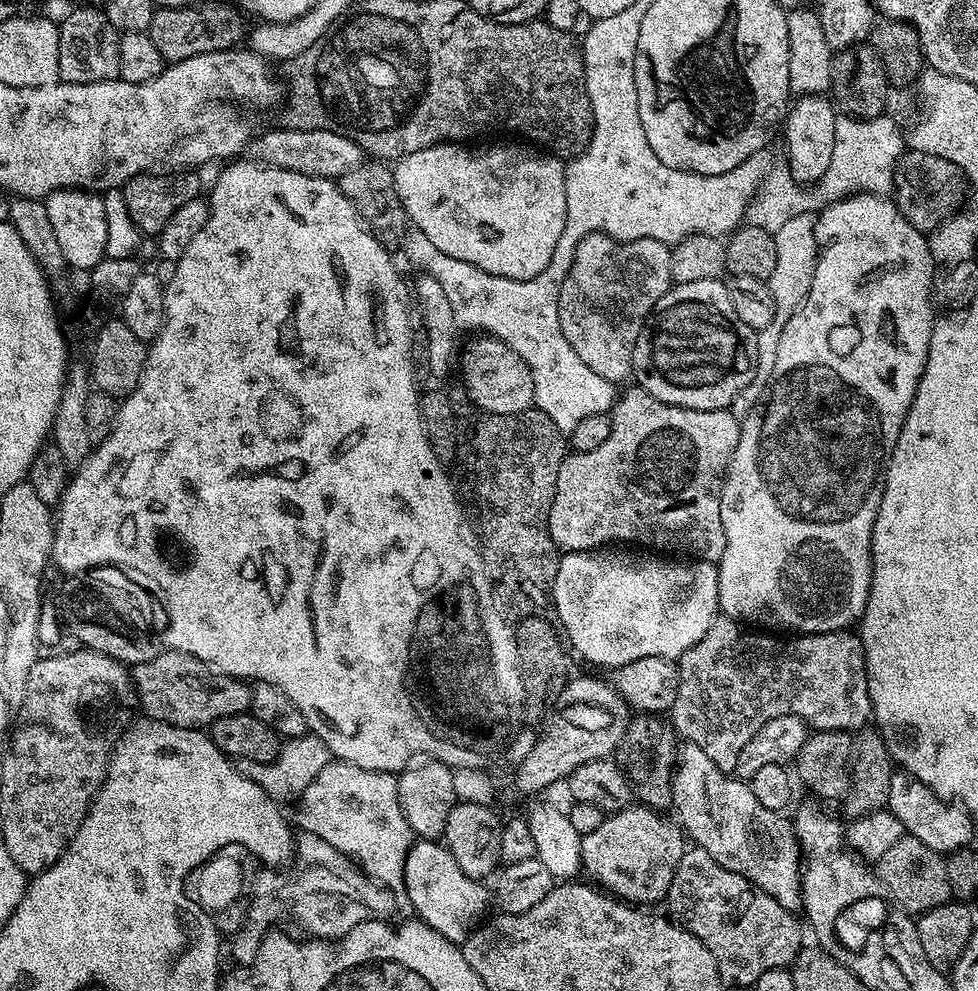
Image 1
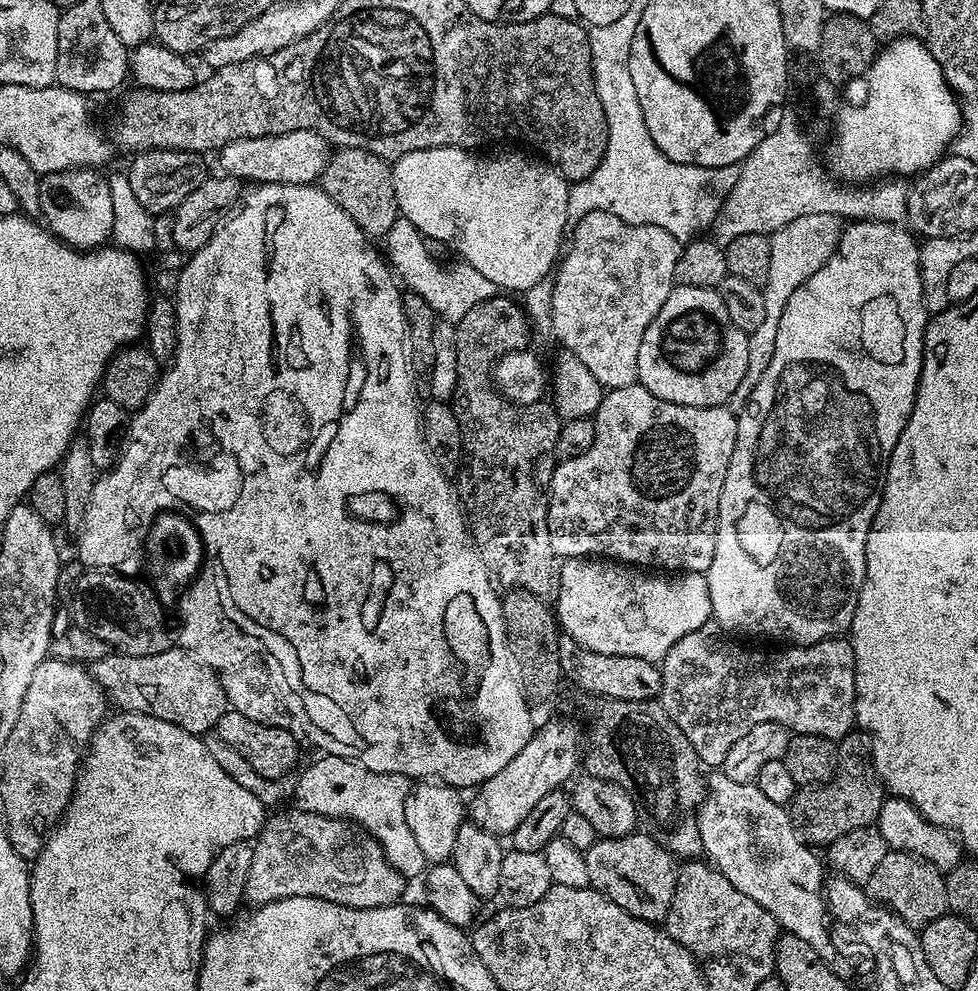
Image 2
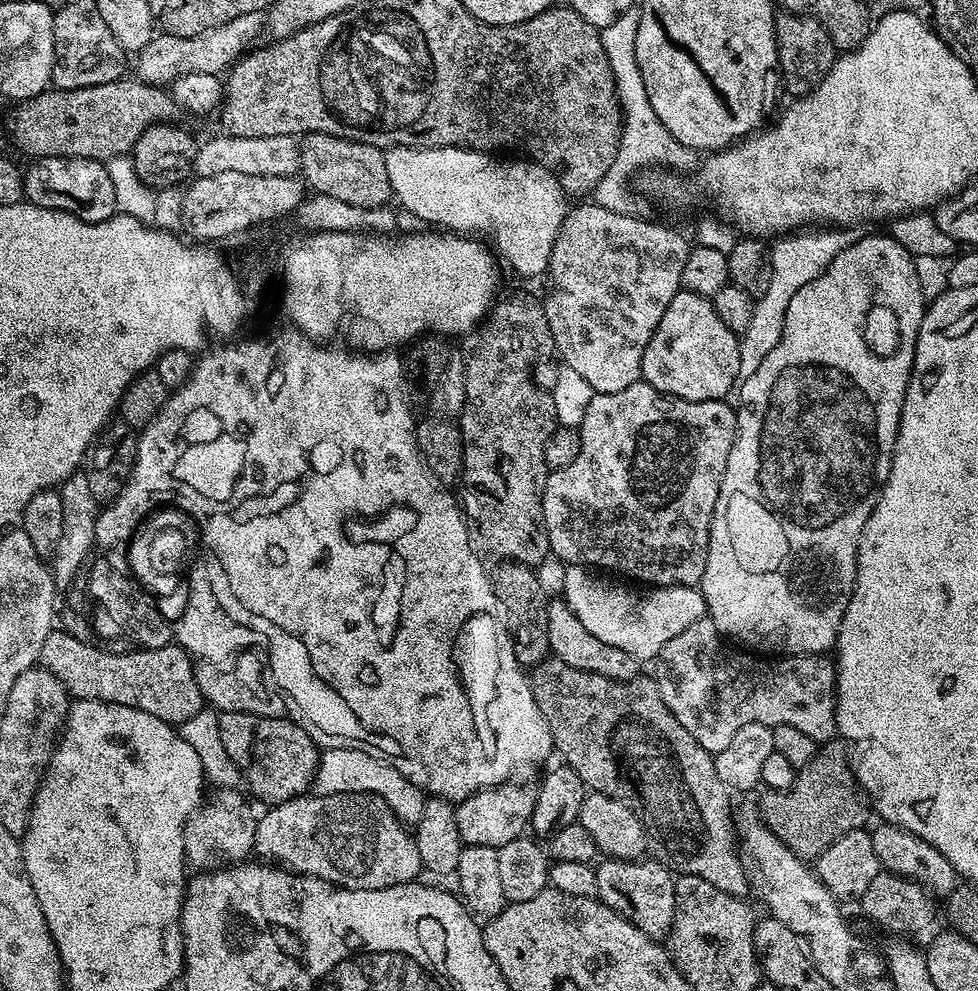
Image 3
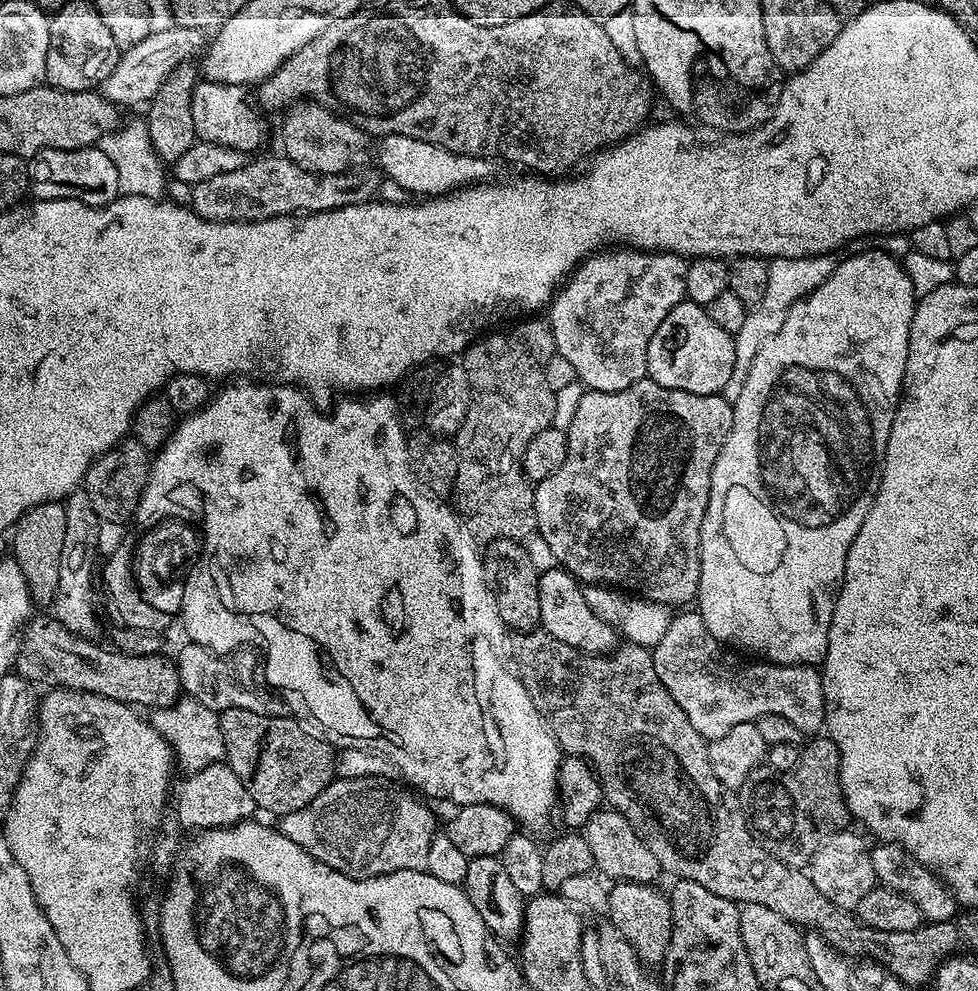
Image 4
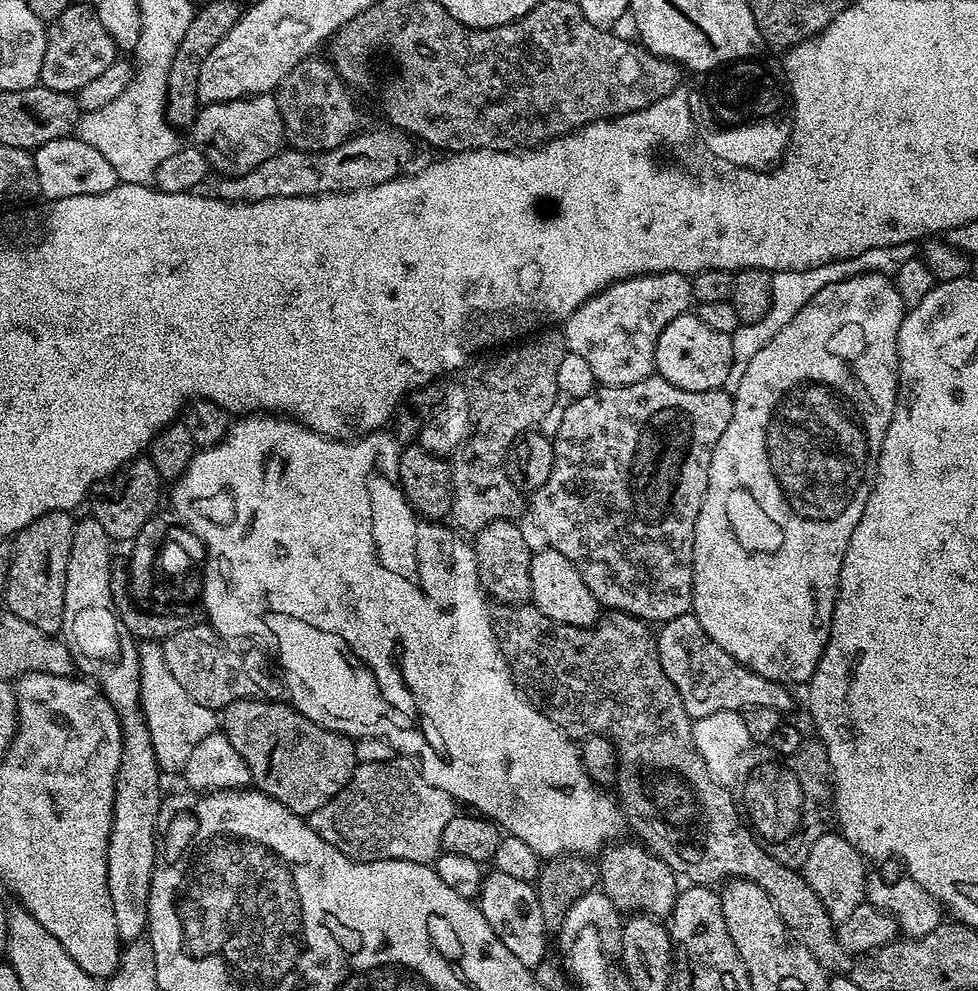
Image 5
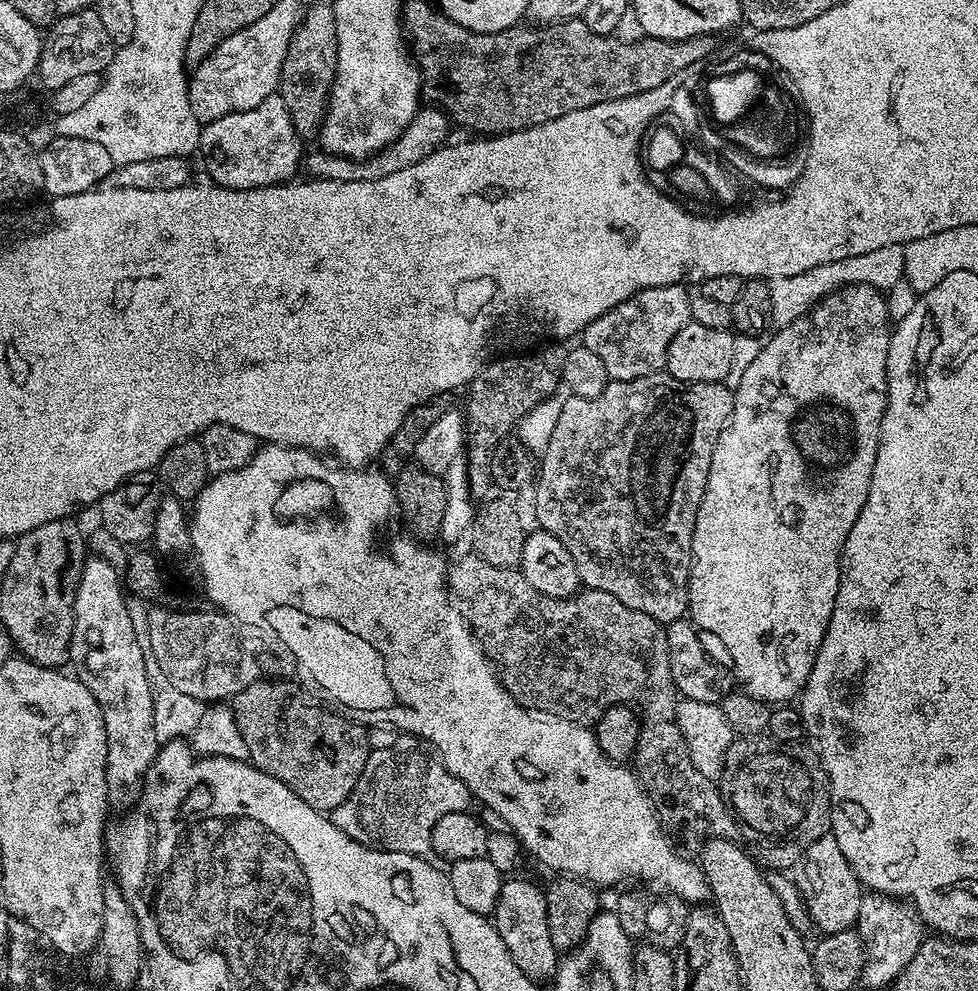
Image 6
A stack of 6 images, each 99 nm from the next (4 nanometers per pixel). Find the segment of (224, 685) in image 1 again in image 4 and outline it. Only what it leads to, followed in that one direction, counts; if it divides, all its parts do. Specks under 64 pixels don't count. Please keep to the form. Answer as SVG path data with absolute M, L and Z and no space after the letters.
M51 615L39 616L29 620L23 629L20 653L16 655L14 665L15 671L29 684L33 686L48 684L44 686L49 689L69 688L75 692L93 692L102 698L114 698L123 704L139 706L141 709L148 708L147 710L165 708L181 699L180 675L175 663L169 657L167 660L164 656L123 656L120 652L99 648L98 645L92 644L96 642L91 639L66 630L66 626L59 624Z

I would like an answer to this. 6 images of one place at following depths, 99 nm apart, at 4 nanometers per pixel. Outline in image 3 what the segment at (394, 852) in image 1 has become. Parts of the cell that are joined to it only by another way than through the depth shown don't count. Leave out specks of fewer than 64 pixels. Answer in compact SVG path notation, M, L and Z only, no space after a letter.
M325 748L320 753L316 777L312 780L311 791L317 796L363 792L385 800L387 809L404 826L415 826L422 818L426 793L414 782L410 782L384 760L374 758L362 750L353 748Z

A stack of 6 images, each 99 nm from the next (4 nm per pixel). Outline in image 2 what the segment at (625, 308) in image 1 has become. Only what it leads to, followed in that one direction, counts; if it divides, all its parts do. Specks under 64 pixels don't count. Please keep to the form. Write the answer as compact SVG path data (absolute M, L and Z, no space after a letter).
M591 212L575 221L570 232L570 243L552 280L550 332L560 339L559 347L580 359L604 389L637 383L638 350L642 347L642 334L646 334L646 326L654 322L658 310L662 310L662 302L666 302L672 289L677 287L674 266L678 266L681 247L682 241L674 238L670 230L662 230L662 226L622 222L622 218L614 214Z

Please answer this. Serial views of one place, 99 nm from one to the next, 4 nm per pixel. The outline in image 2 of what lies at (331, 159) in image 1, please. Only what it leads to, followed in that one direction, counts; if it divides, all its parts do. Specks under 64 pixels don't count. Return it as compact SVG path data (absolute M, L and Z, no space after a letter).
M294 130L290 134L278 134L266 138L238 138L218 149L221 173L227 174L241 182L256 184L316 184L326 170L330 145L322 138L322 134L310 130Z

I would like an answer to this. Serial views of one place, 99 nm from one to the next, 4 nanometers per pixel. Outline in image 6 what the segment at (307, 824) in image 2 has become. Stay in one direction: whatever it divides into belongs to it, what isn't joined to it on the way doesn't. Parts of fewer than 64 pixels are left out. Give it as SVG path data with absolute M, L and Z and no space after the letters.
M405 743L403 746L386 750L369 751L366 766L350 798L346 798L342 806L338 806L330 813L330 819L338 826L338 830L342 830L360 844L367 844L385 852L405 852L411 856L424 856L432 852L432 831L438 818L442 818L442 814L469 811L468 803L473 803L474 797L468 787L454 774L450 774L431 751L424 752L423 743L408 743L412 744Z

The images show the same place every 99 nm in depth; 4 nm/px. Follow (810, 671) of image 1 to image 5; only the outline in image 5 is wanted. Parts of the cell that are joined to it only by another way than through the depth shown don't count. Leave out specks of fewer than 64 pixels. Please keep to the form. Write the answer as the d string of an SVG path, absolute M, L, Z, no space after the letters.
M691 612L678 618L670 618L659 625L655 633L658 662L666 670L666 678L674 682L674 690L686 706L686 714L693 720L718 710L747 710L758 706L770 706L780 713L787 713L792 696L785 685L762 678L744 668L702 630L702 622Z

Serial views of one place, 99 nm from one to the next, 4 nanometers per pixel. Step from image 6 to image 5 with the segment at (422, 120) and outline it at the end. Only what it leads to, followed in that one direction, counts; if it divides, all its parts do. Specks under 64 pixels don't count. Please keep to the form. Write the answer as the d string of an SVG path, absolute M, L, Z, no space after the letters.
M387 130L388 132L368 132L365 136L361 134L353 135L351 140L346 141L342 146L338 146L334 150L326 150L325 152L300 152L297 148L289 147L287 150L281 150L277 156L271 156L266 158L266 162L262 162L262 166L254 166L254 170L250 170L246 174L241 176L226 176L223 177L216 184L216 195L222 200L234 200L237 202L243 202L249 200L250 202L258 202L259 200L265 200L266 198L298 198L299 196L324 196L328 192L353 192L354 190L362 190L363 188L369 188L370 186L382 186L382 182L390 182L395 180L397 176L401 175L402 168L400 164L404 164L408 160L408 155L411 154L412 148L409 137L405 133L399 130Z

